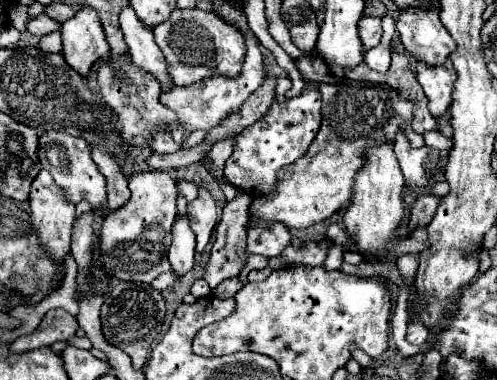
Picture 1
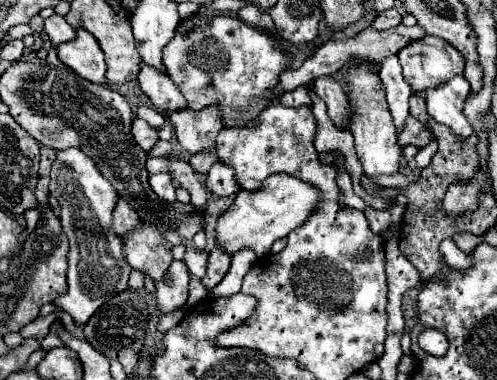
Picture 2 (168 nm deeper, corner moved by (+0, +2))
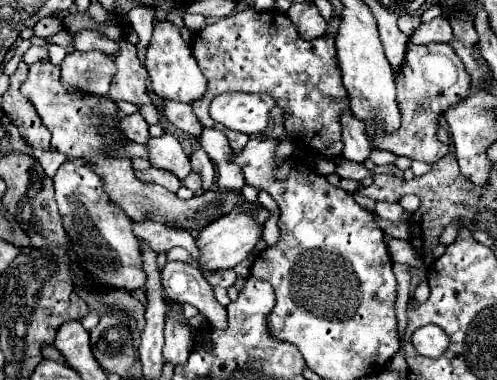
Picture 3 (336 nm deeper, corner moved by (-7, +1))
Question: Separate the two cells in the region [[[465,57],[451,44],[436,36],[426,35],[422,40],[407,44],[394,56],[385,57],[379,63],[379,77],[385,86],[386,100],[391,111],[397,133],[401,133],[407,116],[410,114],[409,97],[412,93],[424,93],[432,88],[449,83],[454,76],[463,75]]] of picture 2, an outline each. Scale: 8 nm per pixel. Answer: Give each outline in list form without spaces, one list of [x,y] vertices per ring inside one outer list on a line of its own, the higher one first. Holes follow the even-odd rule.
[[[426,35],[422,40],[416,40],[412,44],[407,44],[398,54],[402,66],[402,76],[413,93],[424,93],[432,88],[440,87],[449,83],[454,76],[463,75],[465,69],[465,57],[461,55],[451,44],[436,36]]]
[[[397,55],[385,57],[379,63],[379,77],[385,86],[386,100],[391,111],[397,133],[401,133],[407,116],[410,114],[409,97],[413,89],[402,76],[402,66]]]

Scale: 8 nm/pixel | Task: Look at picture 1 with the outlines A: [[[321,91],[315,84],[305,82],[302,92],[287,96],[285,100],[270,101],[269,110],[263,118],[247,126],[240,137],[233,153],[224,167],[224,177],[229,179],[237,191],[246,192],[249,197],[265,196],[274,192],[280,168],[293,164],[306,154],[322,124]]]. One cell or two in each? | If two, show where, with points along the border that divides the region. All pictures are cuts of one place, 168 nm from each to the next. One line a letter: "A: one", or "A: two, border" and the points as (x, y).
A: one

